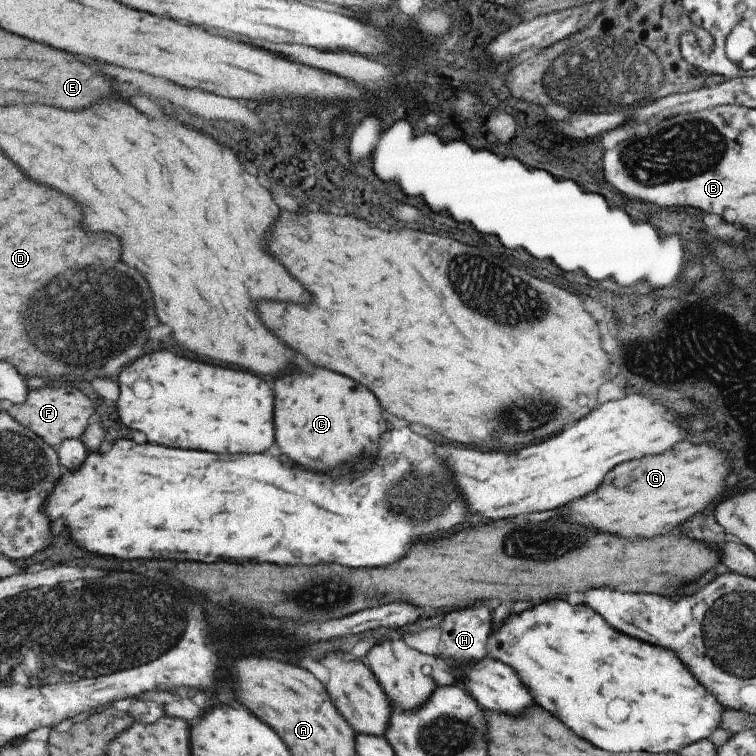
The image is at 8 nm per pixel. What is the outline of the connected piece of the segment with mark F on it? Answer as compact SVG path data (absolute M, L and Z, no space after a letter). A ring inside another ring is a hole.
M72 386L29 387L25 400L17 404L5 404L4 411L55 449L63 440L78 439L83 434L89 425L89 416L93 414L93 406L87 396Z

